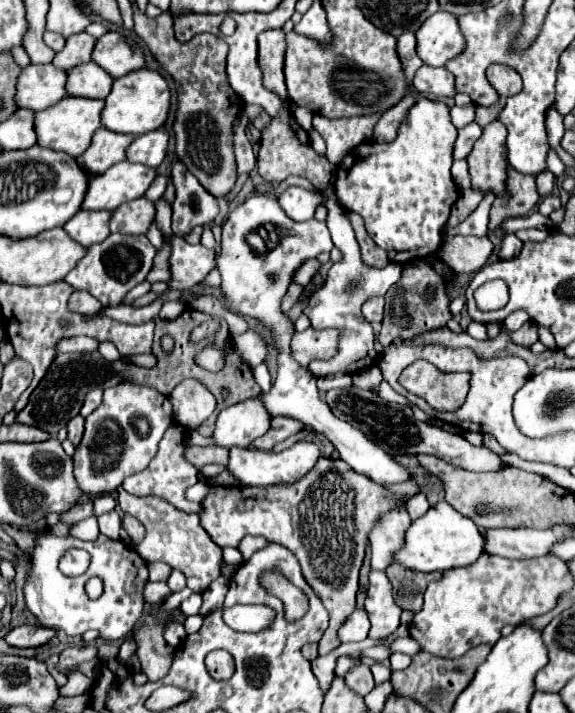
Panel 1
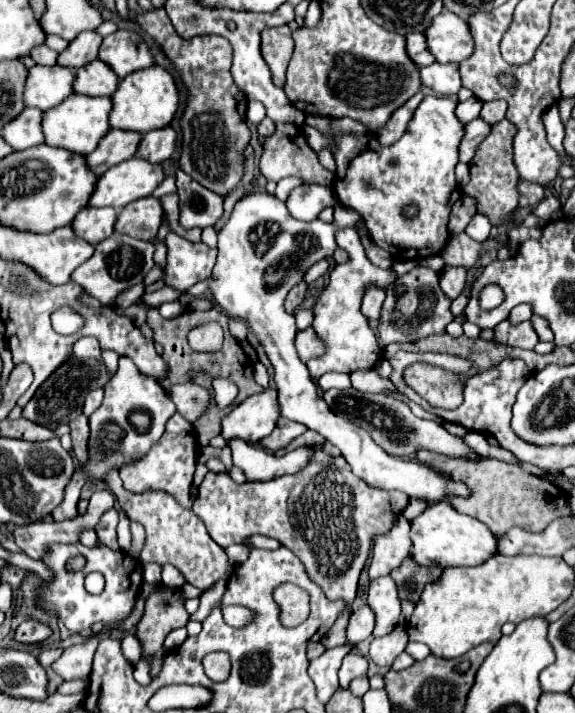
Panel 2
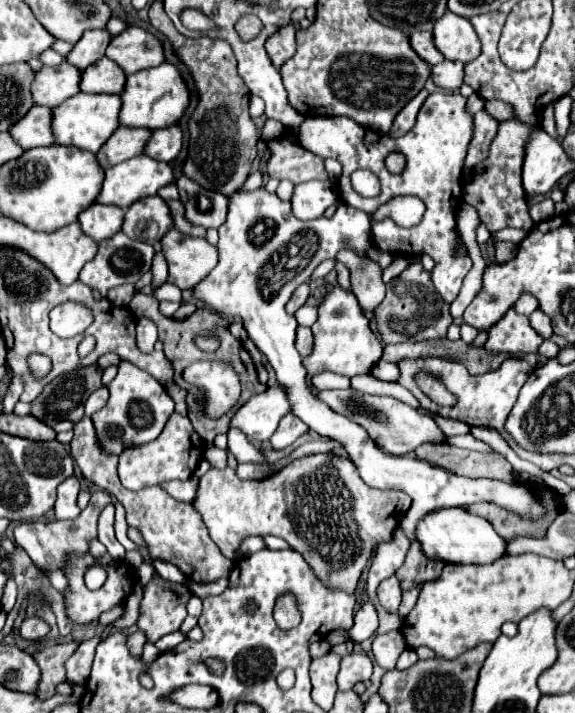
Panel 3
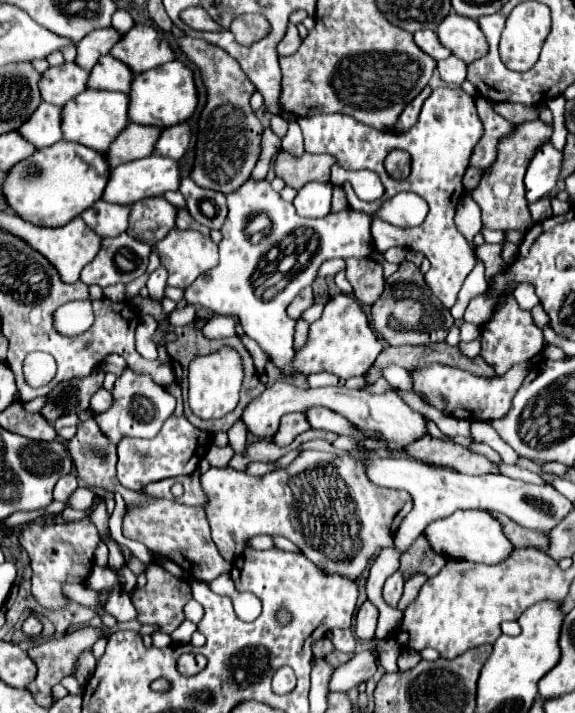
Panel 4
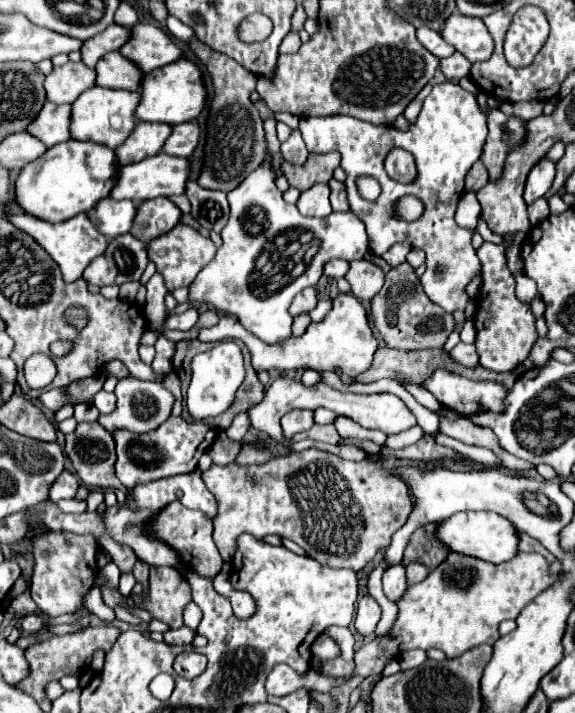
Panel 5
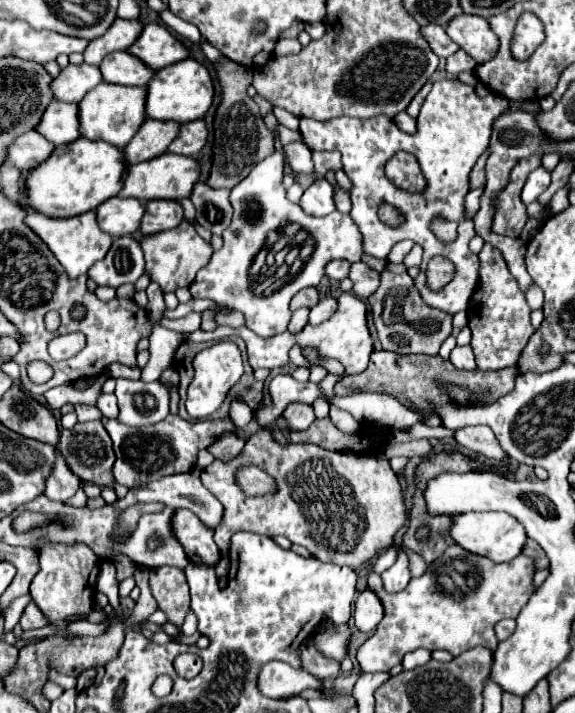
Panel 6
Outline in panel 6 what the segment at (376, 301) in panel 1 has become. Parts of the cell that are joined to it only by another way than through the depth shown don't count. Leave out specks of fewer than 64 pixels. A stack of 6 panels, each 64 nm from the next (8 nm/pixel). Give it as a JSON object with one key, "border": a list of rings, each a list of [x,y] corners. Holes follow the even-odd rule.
{"border":[[[354,262],[350,268],[348,278],[354,282],[352,292],[358,298],[368,298],[370,294],[376,292],[376,288],[380,286],[380,272],[372,270],[368,264],[364,262]]]}

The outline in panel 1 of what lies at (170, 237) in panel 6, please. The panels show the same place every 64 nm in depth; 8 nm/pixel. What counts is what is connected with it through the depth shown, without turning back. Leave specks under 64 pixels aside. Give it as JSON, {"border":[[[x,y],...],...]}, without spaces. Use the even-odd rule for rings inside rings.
{"border":[[[172,236],[172,256],[170,256],[170,288],[178,288],[182,292],[194,288],[202,282],[208,272],[214,268],[214,250],[204,248],[202,244],[188,244],[184,238]]]}

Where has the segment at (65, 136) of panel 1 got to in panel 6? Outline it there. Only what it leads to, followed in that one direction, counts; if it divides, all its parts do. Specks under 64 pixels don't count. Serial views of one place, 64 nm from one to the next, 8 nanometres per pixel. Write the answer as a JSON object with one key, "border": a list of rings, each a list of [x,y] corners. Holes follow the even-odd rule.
{"border":[[[98,84],[78,102],[78,120],[80,120],[80,136],[88,140],[104,140],[116,148],[124,148],[128,140],[136,134],[140,124],[144,122],[144,102],[146,88],[128,88],[116,84]]]}

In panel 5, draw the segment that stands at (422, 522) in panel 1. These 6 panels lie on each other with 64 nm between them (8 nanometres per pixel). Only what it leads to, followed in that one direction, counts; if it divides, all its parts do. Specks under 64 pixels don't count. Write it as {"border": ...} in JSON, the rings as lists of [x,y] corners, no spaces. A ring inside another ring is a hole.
{"border":[[[458,512],[456,516],[440,522],[436,526],[436,540],[444,544],[450,552],[472,556],[484,562],[500,564],[510,560],[518,552],[518,538],[516,538],[516,526],[494,512]]]}

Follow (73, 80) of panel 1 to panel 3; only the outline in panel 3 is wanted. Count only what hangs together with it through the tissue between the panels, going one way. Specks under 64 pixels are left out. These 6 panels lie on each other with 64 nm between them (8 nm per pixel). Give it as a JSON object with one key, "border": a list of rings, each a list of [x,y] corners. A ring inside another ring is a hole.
{"border":[[[108,58],[96,60],[92,66],[82,70],[80,90],[88,94],[120,94],[124,88],[124,72],[120,72],[118,64]]]}

